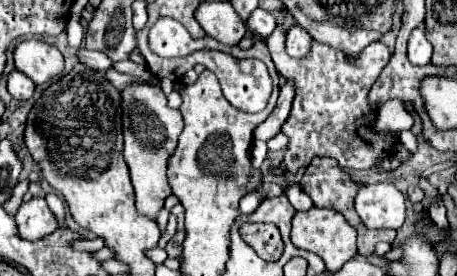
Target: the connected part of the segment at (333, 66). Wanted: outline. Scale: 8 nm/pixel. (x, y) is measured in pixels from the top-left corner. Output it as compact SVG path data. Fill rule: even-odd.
M276 26L266 46L274 60L278 74L286 82L294 82L294 102L282 132L290 138L284 164L288 172L306 168L314 156L328 156L338 160L340 168L368 170L386 156L392 154L398 144L398 134L394 132L374 132L372 124L376 120L376 110L366 102L370 86L380 76L382 68L390 60L390 50L382 42L372 42L362 50L356 60L344 58L342 52L316 42L306 58L290 58L285 50L286 33L282 26Z

